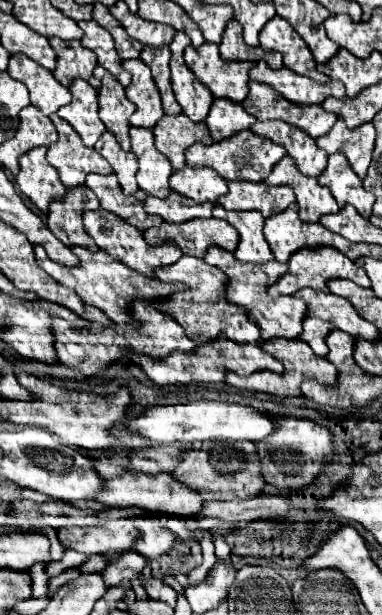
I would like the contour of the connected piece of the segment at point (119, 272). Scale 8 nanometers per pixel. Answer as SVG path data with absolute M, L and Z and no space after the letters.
M34 245L34 253L36 253L36 261L40 261L40 265L56 281L60 281L60 285L66 285L66 287L74 289L80 295L82 301L102 309L114 323L130 321L128 311L130 311L130 305L132 305L132 299L156 301L156 299L172 295L174 291L184 289L182 283L164 283L156 277L140 277L140 273L132 273L132 269L128 269L126 265L116 261L114 257L108 257L108 253L104 253L104 249L90 251L90 249L82 249L80 245L72 247L72 253L80 259L80 263L76 267L66 267L66 265L60 265L60 263L52 261L46 255L46 251L42 249L42 245Z

